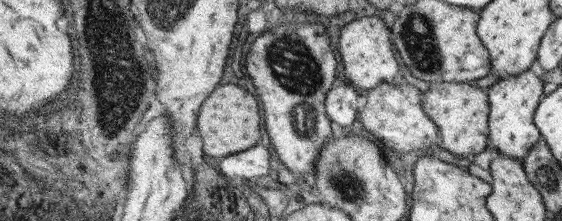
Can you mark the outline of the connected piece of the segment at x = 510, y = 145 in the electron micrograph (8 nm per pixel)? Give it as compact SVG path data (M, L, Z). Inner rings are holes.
M529 68L515 76L498 78L491 87L487 88L488 139L498 153L522 160L528 150L540 140L541 135L533 125L533 116L539 101L544 97L541 89L540 77L537 77Z

